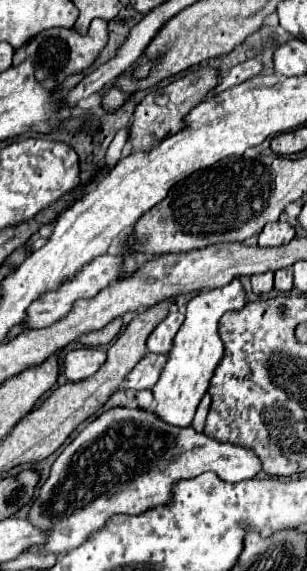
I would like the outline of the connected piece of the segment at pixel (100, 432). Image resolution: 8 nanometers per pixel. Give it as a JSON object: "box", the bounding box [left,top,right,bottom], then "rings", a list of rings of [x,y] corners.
{"box":[27,406,261,554],"rings":[[[125,406],[109,408],[109,410],[105,410],[101,416],[97,416],[93,422],[89,422],[89,424],[85,426],[85,430],[81,430],[79,436],[77,436],[71,444],[67,444],[65,450],[63,450],[63,452],[57,456],[57,460],[53,462],[51,472],[49,472],[49,478],[47,478],[47,482],[41,486],[39,496],[33,500],[33,504],[31,504],[31,508],[29,508],[29,516],[27,516],[27,520],[29,520],[33,526],[37,526],[39,530],[45,530],[47,540],[45,540],[43,544],[31,546],[31,550],[27,550],[27,552],[33,552],[33,554],[39,554],[39,552],[45,552],[45,554],[63,554],[63,552],[69,552],[69,550],[81,546],[81,544],[87,540],[87,536],[89,536],[91,532],[99,530],[99,528],[107,522],[109,516],[113,516],[113,514],[141,514],[141,512],[153,508],[153,506],[167,504],[169,498],[171,498],[171,486],[173,486],[173,482],[177,482],[177,480],[181,480],[181,478],[195,478],[195,476],[199,476],[199,474],[203,474],[203,472],[209,472],[209,470],[215,472],[215,474],[217,474],[221,480],[225,480],[225,482],[241,482],[241,480],[253,478],[253,476],[261,470],[261,462],[259,462],[259,458],[257,458],[251,450],[247,450],[247,448],[217,442],[217,440],[205,436],[203,432],[197,434],[197,432],[193,430],[193,426],[187,426],[187,428],[169,426],[167,422],[161,422],[161,420],[159,420],[153,412],[149,412],[149,410],[143,410],[143,408],[137,408],[137,406],[135,406],[135,408],[125,408]]]}

